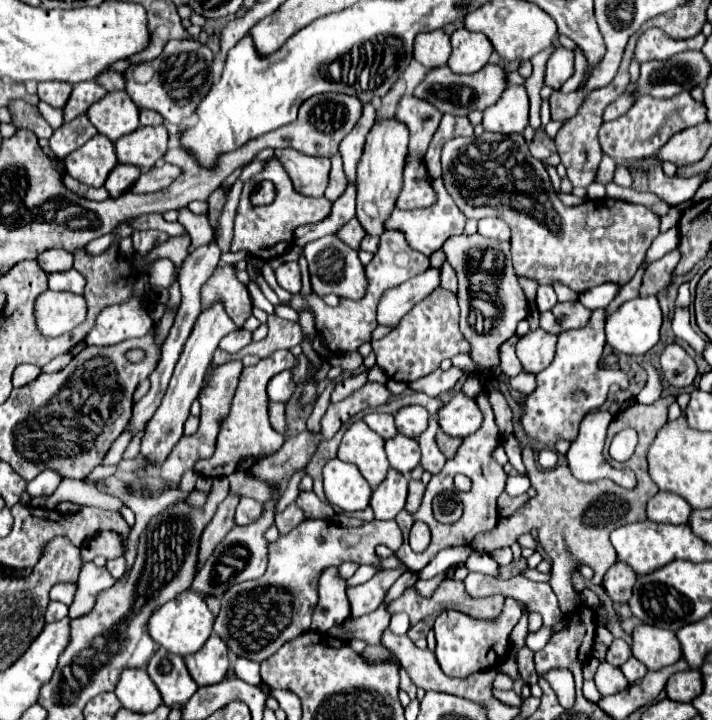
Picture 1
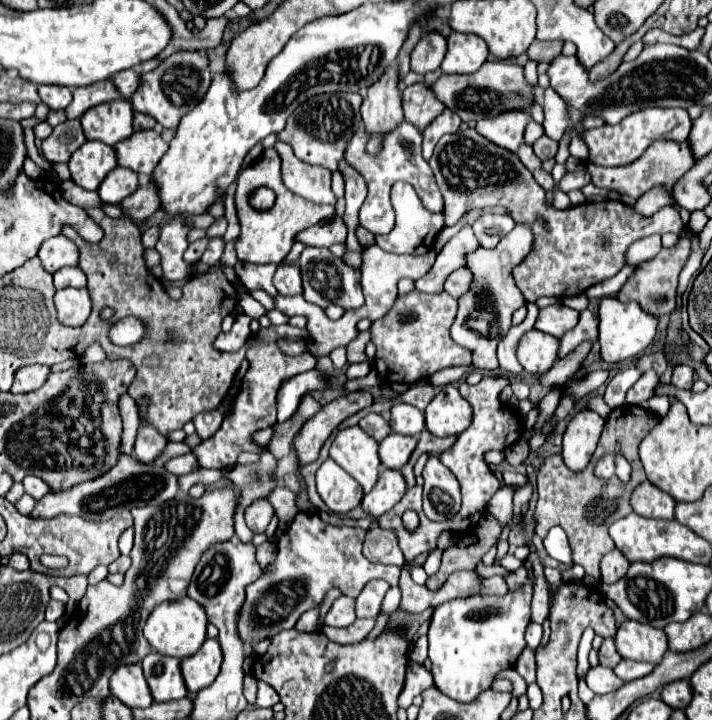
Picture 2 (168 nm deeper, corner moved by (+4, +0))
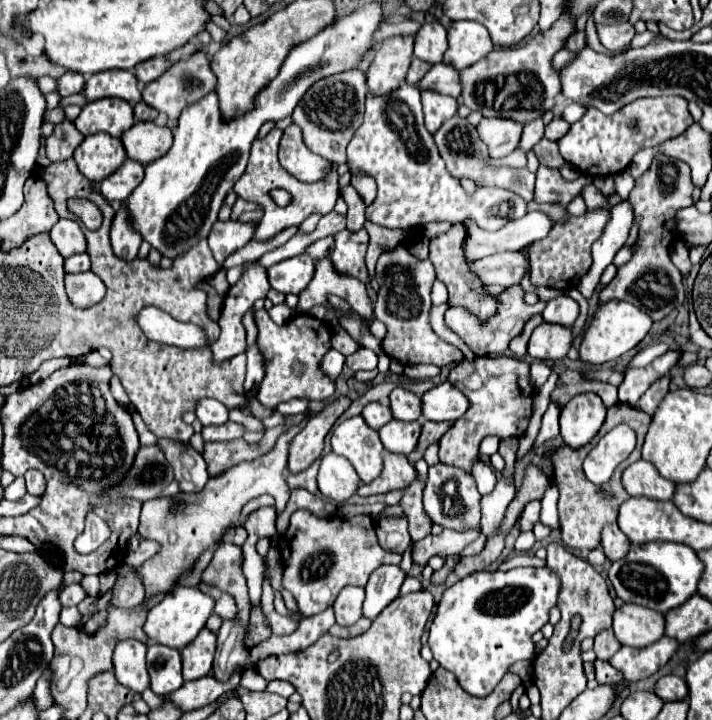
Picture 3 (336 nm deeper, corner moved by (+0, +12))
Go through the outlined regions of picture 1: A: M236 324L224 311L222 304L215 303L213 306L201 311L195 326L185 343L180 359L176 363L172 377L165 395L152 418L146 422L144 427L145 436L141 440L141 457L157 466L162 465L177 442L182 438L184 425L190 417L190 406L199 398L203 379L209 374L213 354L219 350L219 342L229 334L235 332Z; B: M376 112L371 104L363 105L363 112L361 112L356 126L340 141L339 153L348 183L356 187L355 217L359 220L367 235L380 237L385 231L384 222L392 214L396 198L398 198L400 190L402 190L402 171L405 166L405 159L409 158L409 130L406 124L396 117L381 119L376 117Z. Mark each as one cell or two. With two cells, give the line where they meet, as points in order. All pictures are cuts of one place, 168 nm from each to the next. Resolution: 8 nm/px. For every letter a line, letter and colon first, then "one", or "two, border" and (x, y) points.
A: one
B: two, border (377, 117), (365, 136), (363, 150), (356, 167), (355, 185)

